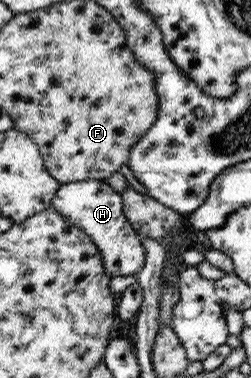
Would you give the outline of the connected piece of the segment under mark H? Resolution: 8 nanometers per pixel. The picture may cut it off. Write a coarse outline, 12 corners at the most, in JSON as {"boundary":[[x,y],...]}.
{"boundary":[[105,180],[60,183],[52,206],[97,243],[106,272],[146,251]]}

